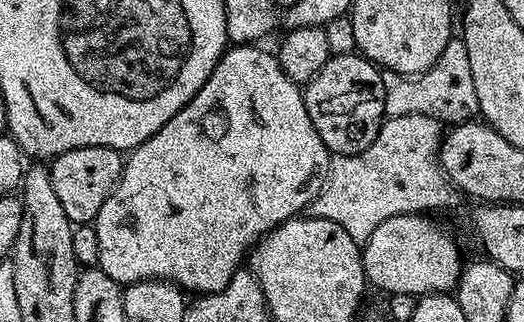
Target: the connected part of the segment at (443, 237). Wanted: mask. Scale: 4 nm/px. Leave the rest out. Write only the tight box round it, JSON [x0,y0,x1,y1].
[361,213,464,297]

